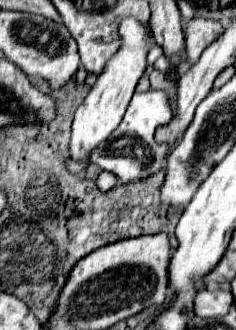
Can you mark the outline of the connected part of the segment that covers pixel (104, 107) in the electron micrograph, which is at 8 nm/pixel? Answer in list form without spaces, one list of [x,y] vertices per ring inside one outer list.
[[[125,19],[119,25],[119,33],[123,39],[121,49],[117,55],[107,63],[103,73],[97,77],[95,85],[91,87],[89,95],[85,101],[77,107],[75,119],[73,119],[73,133],[69,141],[69,155],[73,161],[79,163],[89,163],[91,161],[91,151],[95,151],[101,143],[107,141],[107,137],[117,129],[117,125],[123,119],[123,113],[131,101],[131,95],[135,91],[135,85],[139,77],[147,69],[147,51],[149,51],[149,27],[141,25],[135,19]]]

